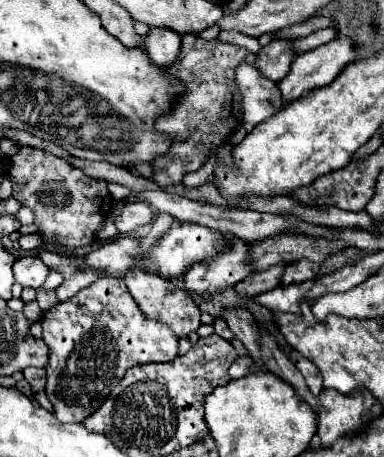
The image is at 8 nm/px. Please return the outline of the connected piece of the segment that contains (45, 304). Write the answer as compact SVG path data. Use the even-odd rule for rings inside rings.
M37 290L37 304L39 304L39 308L45 312L45 310L49 310L49 308L53 308L55 304L57 304L59 300L57 300L57 294L55 294L55 290Z

